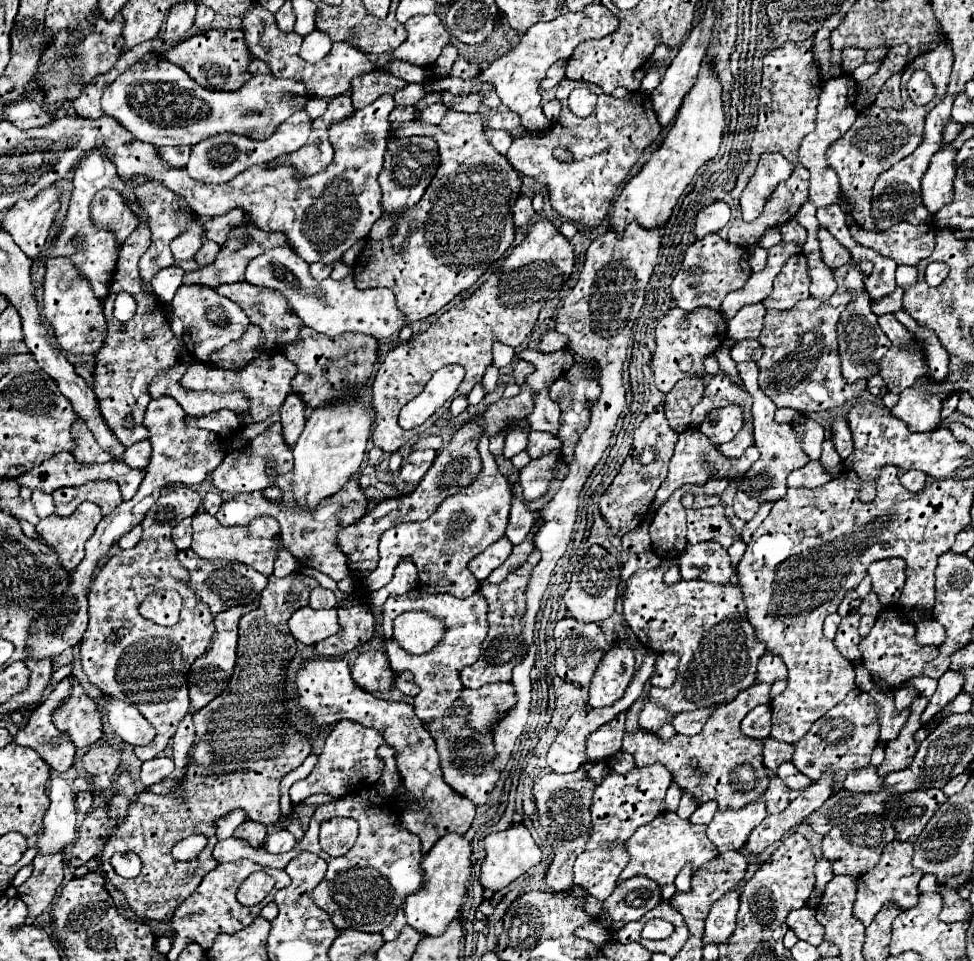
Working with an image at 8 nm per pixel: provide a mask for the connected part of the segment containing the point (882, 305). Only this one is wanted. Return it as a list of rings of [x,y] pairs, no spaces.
[[[897,286],[891,294],[879,298],[877,302],[873,300],[873,302],[871,302],[871,308],[875,308],[875,314],[877,314],[877,316],[879,316],[879,314],[885,314],[885,312],[897,312],[899,308],[902,308],[902,301],[903,288]]]

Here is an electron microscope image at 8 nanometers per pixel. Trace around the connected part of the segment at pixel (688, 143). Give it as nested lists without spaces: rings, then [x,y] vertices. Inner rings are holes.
[[[703,62],[699,80],[691,88],[691,92],[683,98],[677,120],[669,130],[667,138],[663,140],[661,148],[651,154],[649,162],[641,168],[641,172],[635,178],[631,178],[625,184],[623,192],[615,200],[613,212],[609,216],[611,230],[623,234],[623,230],[631,222],[639,222],[639,226],[647,230],[663,226],[671,218],[679,196],[689,186],[697,170],[707,160],[717,156],[723,138],[723,126],[725,126],[725,114],[721,102],[721,84],[713,72],[713,66]]]

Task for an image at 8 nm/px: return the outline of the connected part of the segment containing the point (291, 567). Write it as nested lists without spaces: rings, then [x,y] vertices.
[[[275,538],[275,548],[277,548],[277,558],[275,558],[275,576],[289,576],[291,572],[295,572],[299,568],[297,558],[293,558],[293,554],[287,550],[287,546],[283,546],[283,542],[279,538]]]

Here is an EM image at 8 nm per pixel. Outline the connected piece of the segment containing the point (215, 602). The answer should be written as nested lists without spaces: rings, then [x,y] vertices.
[[[183,550],[177,554],[177,558],[191,572],[191,588],[211,608],[213,616],[231,606],[253,602],[261,594],[261,590],[267,586],[267,578],[263,574],[259,574],[257,570],[251,570],[249,566],[243,566],[239,562],[203,560],[193,550]]]

